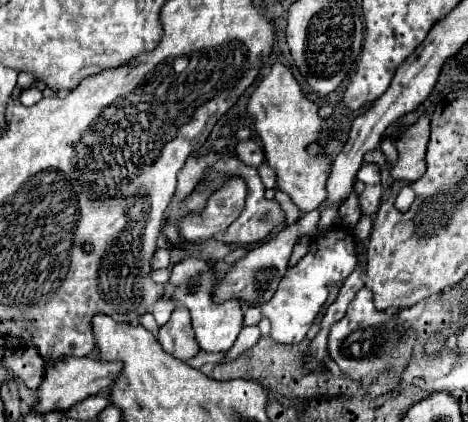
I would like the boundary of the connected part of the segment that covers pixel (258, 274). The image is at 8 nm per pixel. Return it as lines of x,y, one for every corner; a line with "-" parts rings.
319,209
317,211
309,211
309,213
301,213
297,223
283,227
279,231
279,235
273,237
271,241
265,241
265,243
253,247
243,259
239,259
235,263
235,267
229,273
223,275
221,287
217,287
217,299
229,299
229,295
233,295
239,301
247,299
251,305
257,299
269,299
269,295
273,295
273,289
277,289
277,283
281,281
281,275
285,275
287,263
291,259
293,247
297,245
297,239
313,237
317,233
317,227
319,227
319,217
321,217

